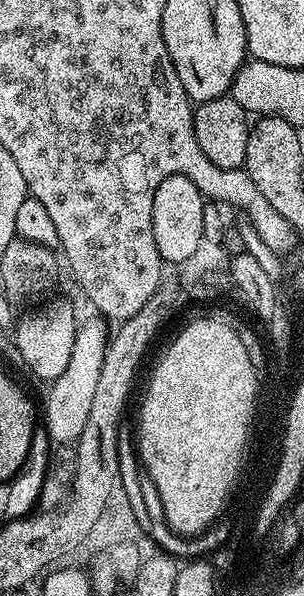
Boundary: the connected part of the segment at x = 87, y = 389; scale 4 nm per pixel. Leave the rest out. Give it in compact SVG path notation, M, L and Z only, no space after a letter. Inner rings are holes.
M102 318L87 319L75 329L73 353L69 357L69 365L65 365L65 373L61 377L50 380L47 391L47 408L41 415L47 418L45 428L50 438L59 445L74 444L81 437L81 429L85 429L85 421L89 418L89 408L97 389L97 381L101 378L101 365L105 361L109 342L108 324Z

